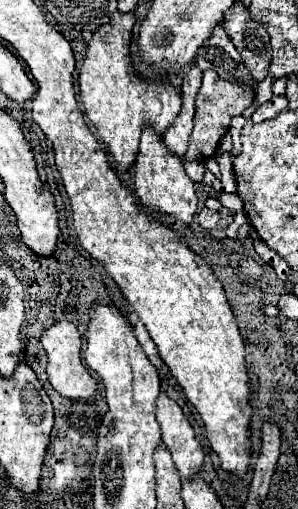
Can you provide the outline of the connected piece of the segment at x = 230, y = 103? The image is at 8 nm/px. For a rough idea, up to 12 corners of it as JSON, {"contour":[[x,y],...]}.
{"contour":[[203,72],[185,158],[211,158],[251,88]]}

